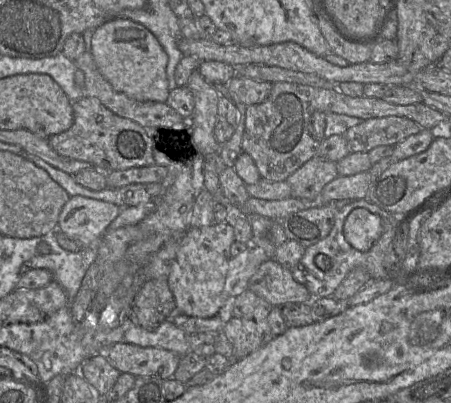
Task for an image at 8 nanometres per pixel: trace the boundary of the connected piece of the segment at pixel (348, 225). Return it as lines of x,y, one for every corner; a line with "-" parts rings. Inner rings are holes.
355,208
344,221
343,234
353,248
367,252
382,234
381,218
365,208

